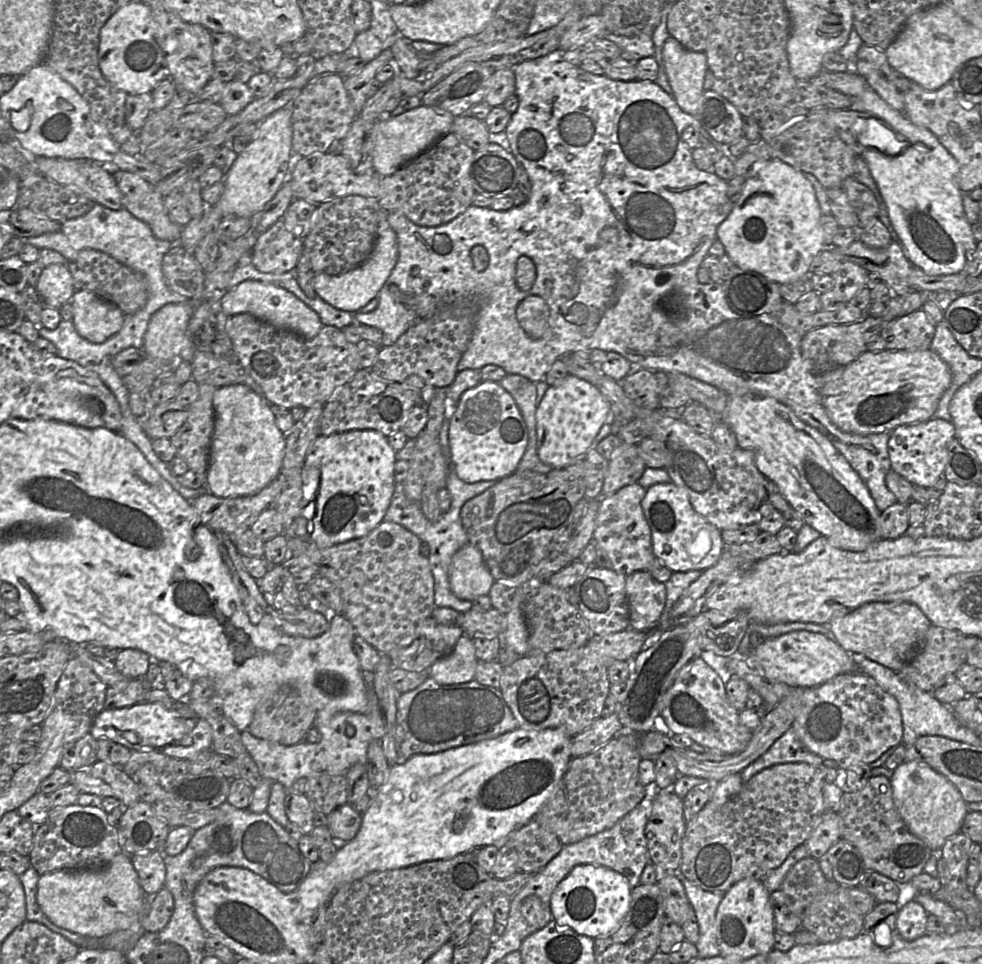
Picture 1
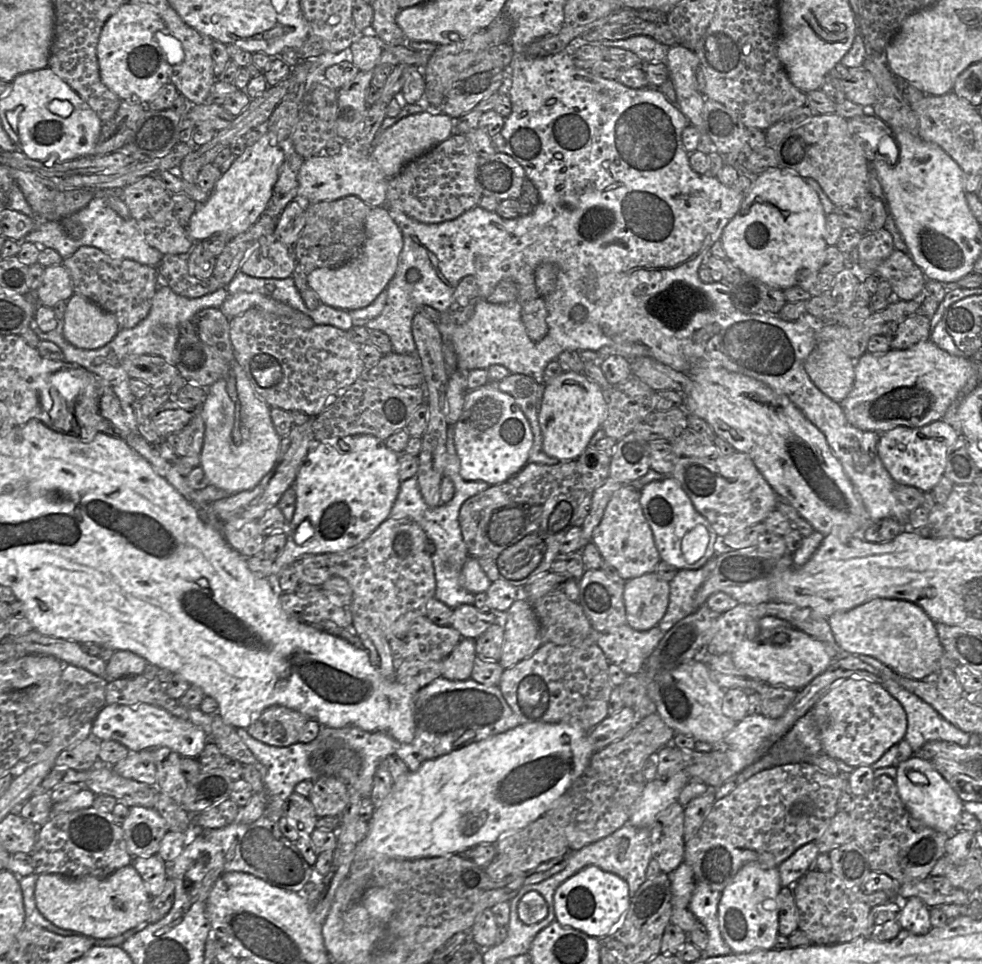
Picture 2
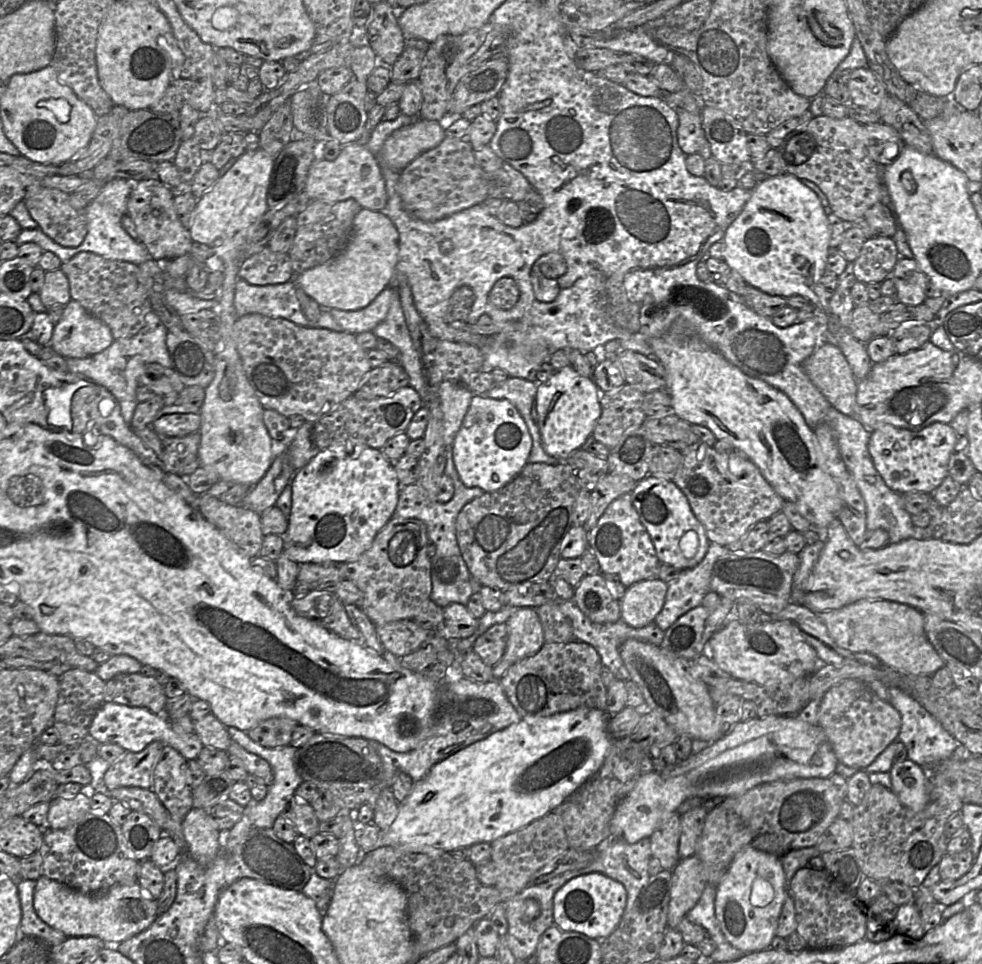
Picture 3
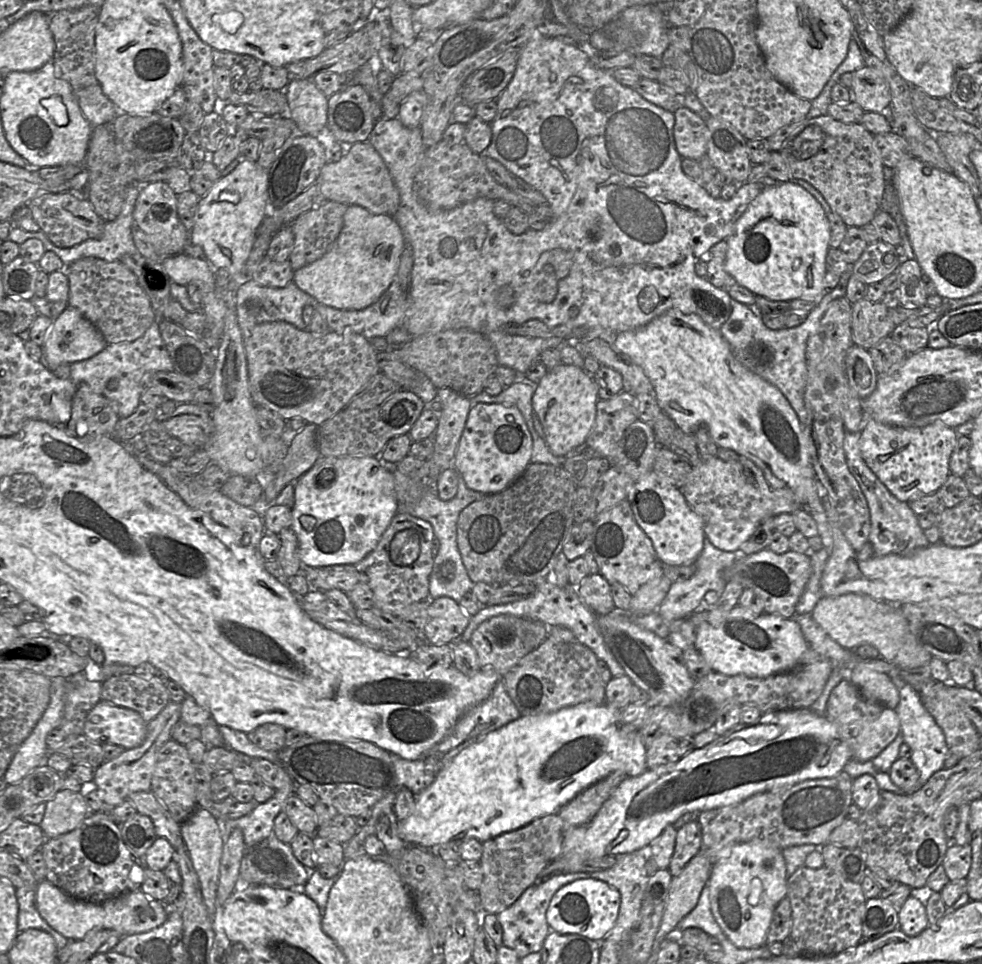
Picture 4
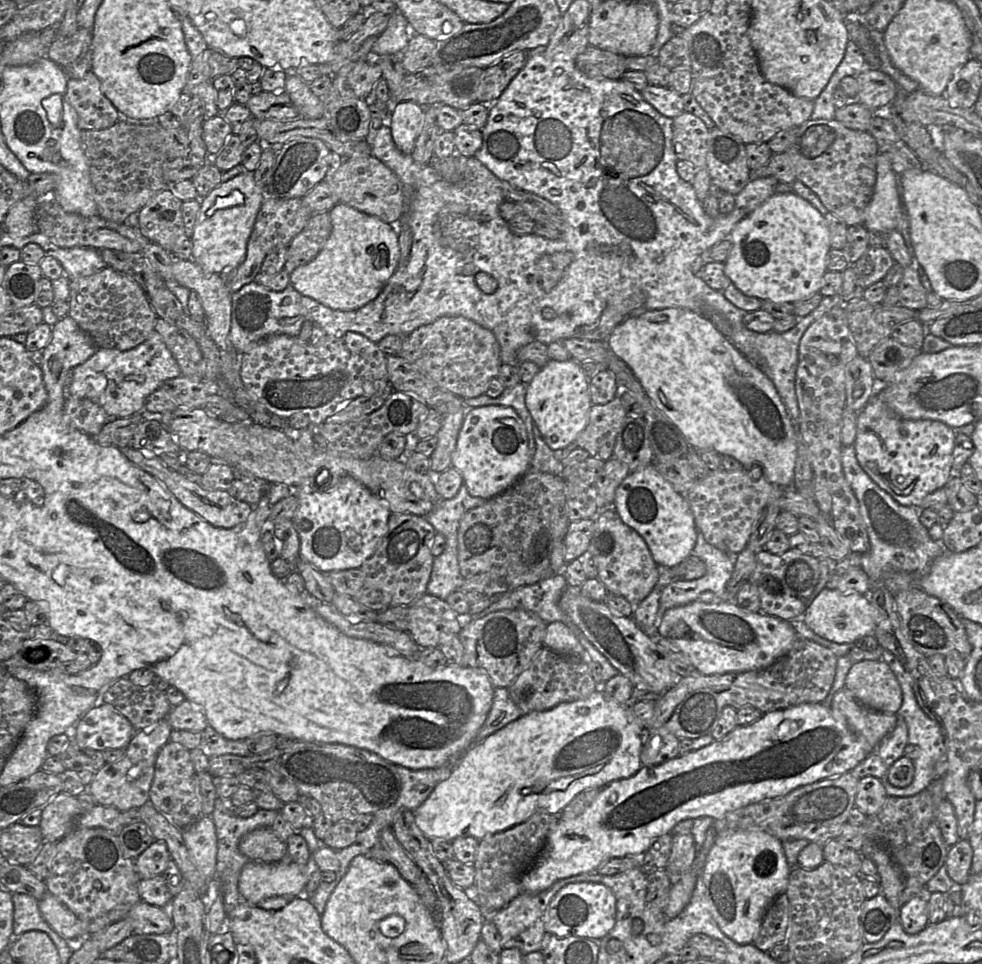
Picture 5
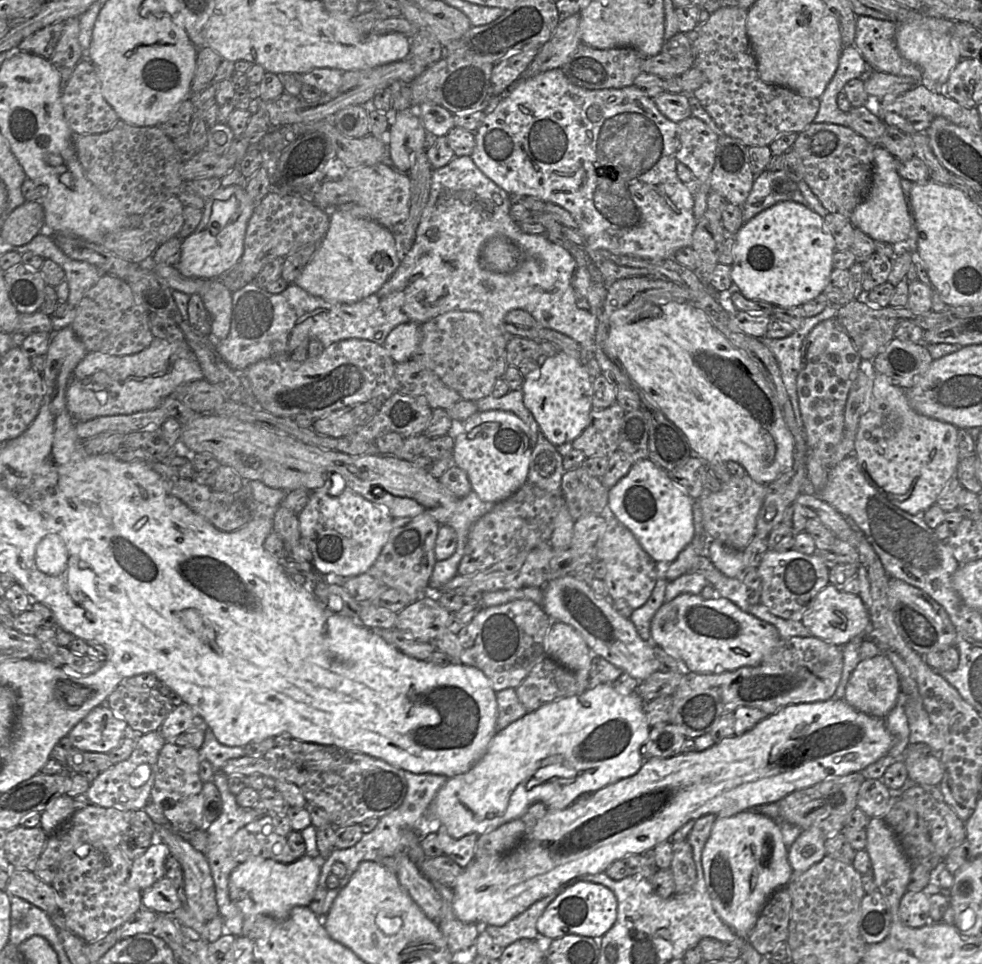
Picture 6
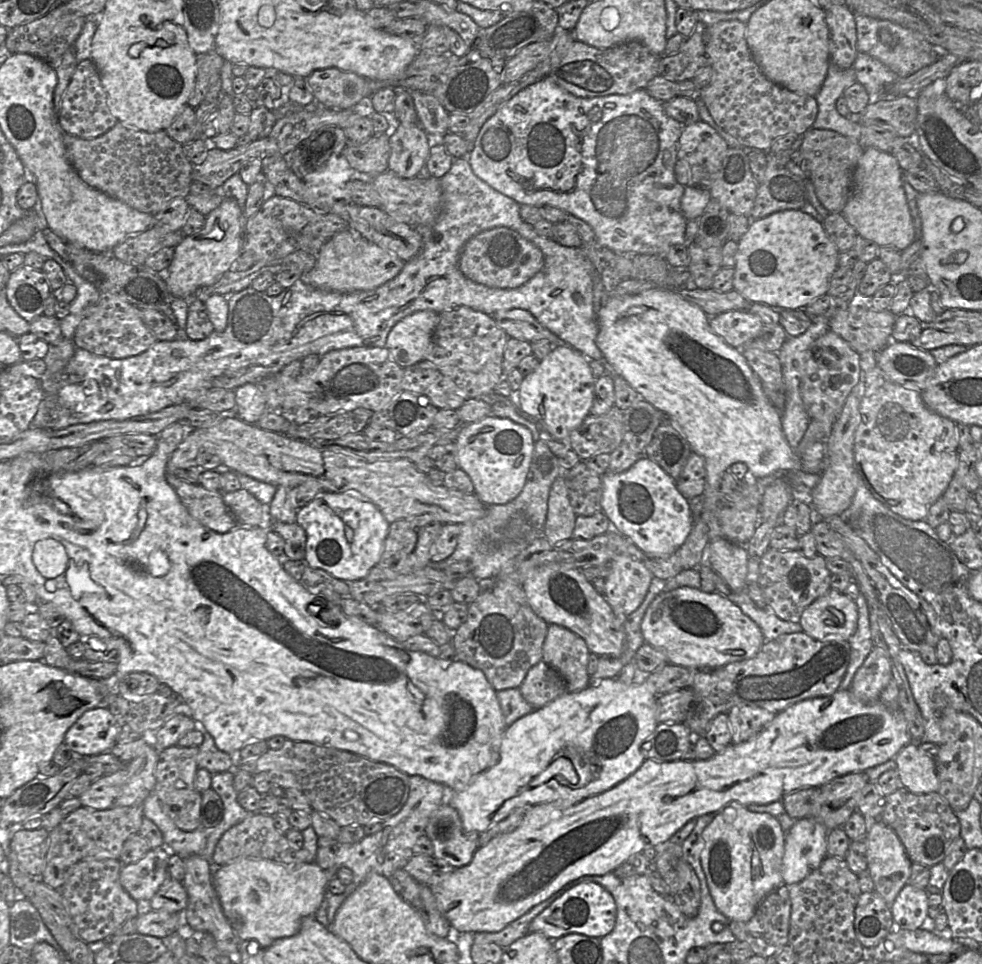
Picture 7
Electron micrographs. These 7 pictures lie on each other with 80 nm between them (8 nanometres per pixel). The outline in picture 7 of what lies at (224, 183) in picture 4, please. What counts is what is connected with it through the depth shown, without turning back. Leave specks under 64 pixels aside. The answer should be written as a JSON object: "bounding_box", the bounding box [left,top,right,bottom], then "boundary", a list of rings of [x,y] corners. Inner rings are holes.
{"bounding_box":[158,198,245,300],"boundary":[[[224,198],[221,204],[205,216],[205,224],[197,233],[186,236],[174,247],[173,259],[165,271],[158,274],[173,297],[189,300],[197,296],[200,288],[214,284],[229,271],[242,249],[245,218],[238,203]]]}

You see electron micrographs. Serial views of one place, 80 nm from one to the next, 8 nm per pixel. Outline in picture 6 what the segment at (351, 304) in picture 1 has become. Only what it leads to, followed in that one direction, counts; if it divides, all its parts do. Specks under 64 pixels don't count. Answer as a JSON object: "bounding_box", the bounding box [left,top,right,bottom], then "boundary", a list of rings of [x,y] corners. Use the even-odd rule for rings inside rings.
{"bounding_box":[293,208,400,302],"boundary":[[[338,208],[325,212],[330,216],[328,231],[293,283],[331,302],[358,302],[376,293],[400,265],[393,231],[372,219],[355,217]]]}

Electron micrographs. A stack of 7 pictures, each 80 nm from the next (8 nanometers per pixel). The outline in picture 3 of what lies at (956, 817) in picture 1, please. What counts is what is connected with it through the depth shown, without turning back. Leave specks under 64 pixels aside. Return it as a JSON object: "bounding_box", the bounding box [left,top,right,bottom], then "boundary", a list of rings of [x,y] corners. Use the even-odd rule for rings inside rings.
{"bounding_box":[889,758,930,811],"boundary":[[[908,758],[894,761],[889,772],[900,800],[914,811],[923,810],[930,801],[930,774]]]}

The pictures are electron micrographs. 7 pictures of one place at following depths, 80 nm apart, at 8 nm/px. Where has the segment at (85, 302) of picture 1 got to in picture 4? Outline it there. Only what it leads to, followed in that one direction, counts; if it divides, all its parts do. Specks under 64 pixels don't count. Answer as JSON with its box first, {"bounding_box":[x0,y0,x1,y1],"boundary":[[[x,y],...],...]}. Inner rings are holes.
{"bounding_box":[41,306,107,371],"boundary":[[[67,306],[41,346],[43,362],[54,371],[62,364],[90,359],[107,345],[102,333],[78,309]]]}

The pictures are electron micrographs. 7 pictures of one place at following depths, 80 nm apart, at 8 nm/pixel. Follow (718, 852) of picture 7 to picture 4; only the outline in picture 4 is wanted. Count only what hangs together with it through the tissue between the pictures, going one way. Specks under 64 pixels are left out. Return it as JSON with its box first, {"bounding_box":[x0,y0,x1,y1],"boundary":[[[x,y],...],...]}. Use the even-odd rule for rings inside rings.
{"bounding_box":[708,843,787,948],"boundary":[[[737,843],[727,857],[712,864],[708,880],[711,911],[724,934],[739,948],[765,945],[775,907],[787,896],[786,863],[781,850],[762,843]]]}

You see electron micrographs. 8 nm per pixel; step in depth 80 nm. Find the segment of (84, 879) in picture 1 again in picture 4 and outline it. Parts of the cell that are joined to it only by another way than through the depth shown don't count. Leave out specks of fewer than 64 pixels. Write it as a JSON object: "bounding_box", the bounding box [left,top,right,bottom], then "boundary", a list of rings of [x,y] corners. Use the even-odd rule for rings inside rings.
{"bounding_box":[36,879,167,941],"boundary":[[[46,879],[39,881],[36,887],[36,907],[41,917],[69,941],[82,940],[88,934],[103,929],[115,930],[121,937],[148,932],[161,926],[167,919],[163,904],[147,897],[141,889],[101,903],[92,903],[72,898]]]}

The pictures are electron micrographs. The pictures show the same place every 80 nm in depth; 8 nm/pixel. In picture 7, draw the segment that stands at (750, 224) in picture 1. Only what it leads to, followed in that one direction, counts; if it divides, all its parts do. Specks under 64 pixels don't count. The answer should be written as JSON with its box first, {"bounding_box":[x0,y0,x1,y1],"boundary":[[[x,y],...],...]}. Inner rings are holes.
{"bounding_box":[734,210,838,310],"boundary":[[[782,210],[764,218],[752,219],[748,232],[738,243],[734,290],[751,303],[790,310],[805,309],[817,298],[827,294],[831,278],[838,268],[838,254],[824,226],[802,210]]]}

